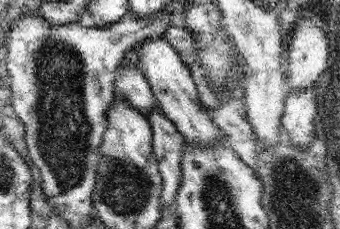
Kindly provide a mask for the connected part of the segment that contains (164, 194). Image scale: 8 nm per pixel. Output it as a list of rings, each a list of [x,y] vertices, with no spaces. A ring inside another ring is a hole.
[[[154,105],[147,117],[153,130],[152,148],[163,189],[160,196],[161,205],[175,209],[175,201],[182,184],[181,162],[185,149],[185,138],[176,127],[162,114],[160,107]]]

